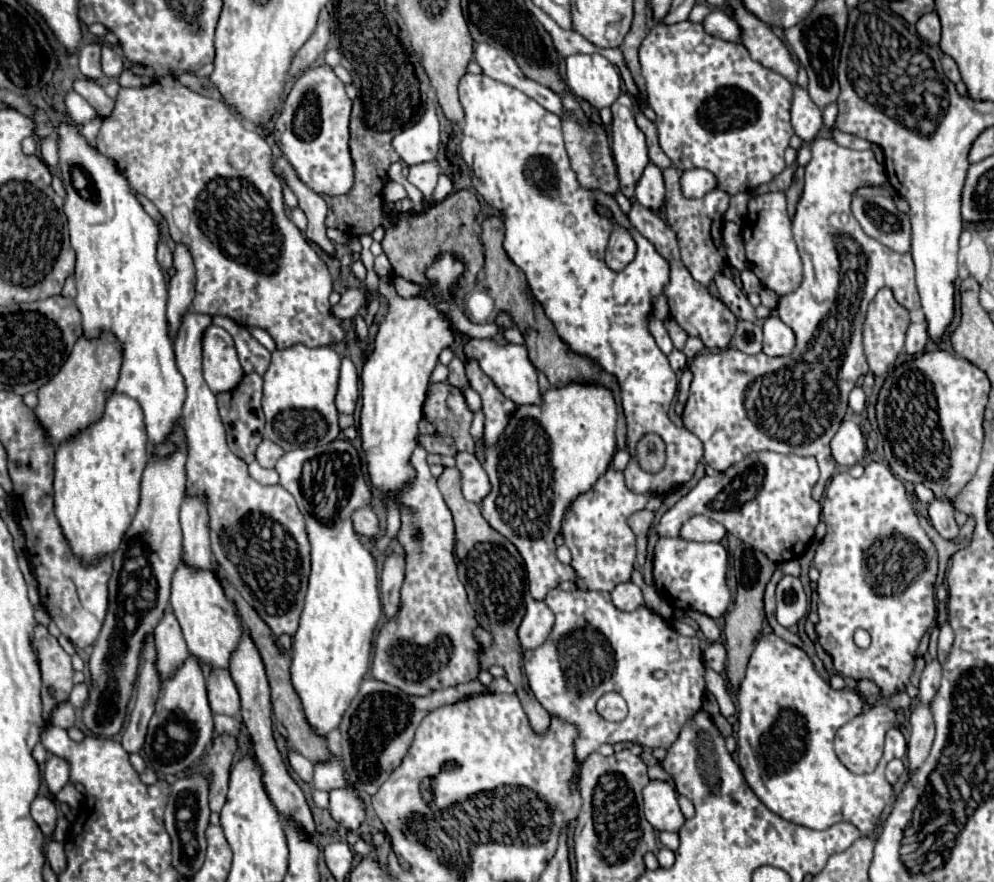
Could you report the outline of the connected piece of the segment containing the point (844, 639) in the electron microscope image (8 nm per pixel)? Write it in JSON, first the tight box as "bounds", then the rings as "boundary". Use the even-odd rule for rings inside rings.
{"bounds":[813,461,937,695],"boundary":[[[875,461],[865,465],[865,473],[859,479],[853,479],[847,471],[831,479],[823,499],[823,521],[827,523],[827,533],[821,539],[813,559],[813,565],[819,571],[819,643],[827,653],[831,653],[837,673],[841,673],[843,677],[853,677],[857,681],[873,679],[881,687],[883,695],[903,691],[913,671],[919,641],[937,617],[933,589],[937,577],[937,549],[919,525],[917,513],[907,499],[903,483],[891,473],[887,465]],[[859,627],[871,635],[871,645],[867,649],[859,649],[853,643],[853,633]]]}

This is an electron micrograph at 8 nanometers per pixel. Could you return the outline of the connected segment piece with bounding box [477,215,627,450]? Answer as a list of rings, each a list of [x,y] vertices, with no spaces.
[[[487,217],[483,221],[483,231],[481,231],[481,243],[483,243],[483,249],[485,249],[485,279],[479,281],[479,289],[483,289],[487,295],[491,295],[491,299],[495,301],[495,311],[491,315],[491,319],[499,313],[499,311],[509,311],[515,325],[519,327],[519,331],[523,333],[525,337],[525,345],[527,345],[527,351],[529,351],[529,359],[533,361],[533,365],[543,371],[549,379],[549,383],[553,387],[563,387],[571,381],[583,381],[583,383],[599,383],[599,385],[605,385],[609,387],[613,393],[615,393],[615,402],[617,404],[619,417],[616,425],[616,440],[617,449],[621,450],[625,447],[625,433],[627,433],[626,420],[623,415],[621,406],[621,395],[619,383],[615,376],[605,373],[601,369],[601,365],[585,355],[577,355],[573,353],[563,341],[561,337],[557,335],[553,323],[547,319],[541,303],[533,297],[529,285],[527,285],[527,279],[523,275],[523,271],[509,259],[509,255],[505,253],[503,249],[503,219],[501,217]]]

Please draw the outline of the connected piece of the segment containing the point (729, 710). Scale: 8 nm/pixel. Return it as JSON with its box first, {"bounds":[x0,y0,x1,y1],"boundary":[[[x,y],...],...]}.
{"bounds":[705,669,736,718],"boundary":[[[706,669],[705,681],[707,691],[709,690],[718,702],[720,714],[725,718],[734,715],[736,708],[731,692],[723,677],[711,669]]]}

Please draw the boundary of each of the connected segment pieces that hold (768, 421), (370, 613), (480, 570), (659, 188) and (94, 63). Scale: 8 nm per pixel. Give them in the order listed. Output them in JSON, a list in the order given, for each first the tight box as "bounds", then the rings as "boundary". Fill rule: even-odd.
[{"bounds":[683,137,921,501],"boundary":[[[817,137],[811,143],[811,153],[813,157],[805,167],[805,187],[797,203],[797,211],[793,215],[793,235],[799,255],[803,259],[805,277],[801,287],[781,297],[777,305],[777,315],[793,329],[797,337],[797,347],[789,357],[767,357],[763,353],[747,355],[733,347],[723,351],[705,351],[697,355],[691,361],[693,383],[683,411],[683,427],[701,439],[705,449],[705,463],[715,471],[729,469],[753,451],[813,455],[821,469],[821,477],[813,487],[813,499],[819,501],[837,465],[831,457],[829,443],[847,411],[849,391],[859,381],[859,375],[869,371],[861,341],[861,325],[869,301],[879,289],[891,285],[896,301],[909,311],[921,309],[921,303],[917,301],[913,259],[909,257],[909,253],[895,253],[865,235],[851,211],[851,197],[857,189],[879,187],[887,183],[885,169],[881,163],[877,163],[873,151],[855,151],[837,145],[833,139]]]},{"bounds":[275,439,381,737],"boundary":[[[335,439],[329,445],[317,449],[289,451],[277,461],[275,471],[281,477],[279,483],[295,497],[299,511],[305,515],[311,541],[311,575],[305,595],[305,607],[299,619],[299,629],[293,637],[291,683],[303,703],[305,719],[311,725],[313,733],[325,737],[329,731],[339,727],[349,701],[353,701],[353,697],[357,695],[357,689],[369,669],[373,629],[381,617],[375,559],[371,557],[369,549],[357,539],[357,533],[351,525],[353,509],[369,503],[371,489],[365,485],[363,465],[355,447],[345,439]]]},{"bounds":[439,467,549,733],"boundary":[[[447,467],[439,477],[439,491],[453,513],[455,523],[455,557],[465,575],[463,585],[467,589],[469,601],[477,609],[479,625],[485,627],[493,635],[493,645],[481,653],[481,667],[499,665],[505,669],[507,679],[515,687],[517,697],[529,717],[529,723],[537,733],[545,733],[549,727],[549,713],[541,707],[541,703],[533,697],[525,671],[523,671],[523,649],[517,641],[517,629],[521,617],[525,615],[525,593],[527,593],[527,577],[525,577],[525,563],[519,555],[517,547],[497,533],[481,515],[481,509],[461,495],[461,473],[457,467]]]},{"bounds":[637,163,665,211],"boundary":[[[649,163],[645,167],[645,173],[641,177],[641,181],[637,183],[637,201],[651,209],[651,211],[659,211],[663,201],[665,201],[665,185],[663,185],[663,175],[661,169],[657,169],[653,163]]]},{"bounds":[79,45,103,81],"boundary":[[[83,45],[79,51],[79,69],[85,77],[91,81],[97,81],[103,77],[101,71],[101,47],[99,45]]]}]

